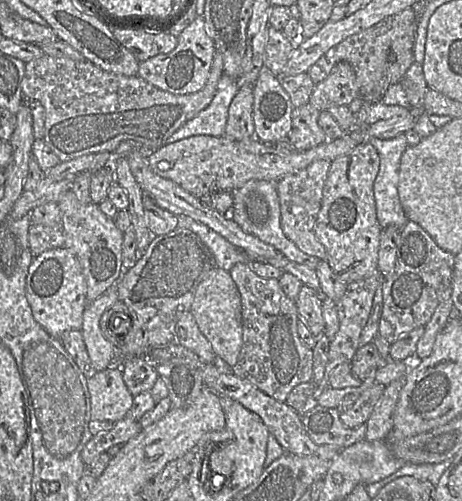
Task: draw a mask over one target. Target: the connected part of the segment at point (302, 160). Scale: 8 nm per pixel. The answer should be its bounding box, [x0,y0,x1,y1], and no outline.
[148,108,423,199]

